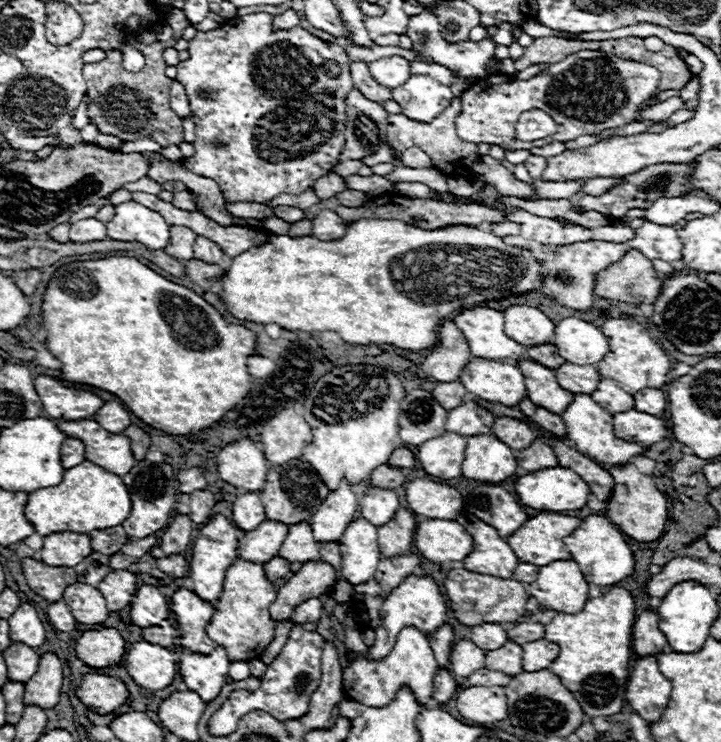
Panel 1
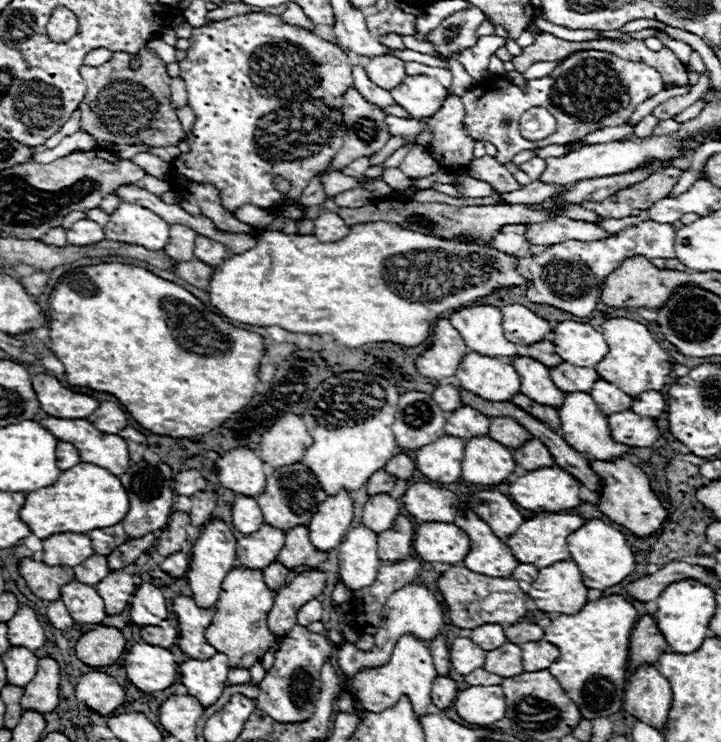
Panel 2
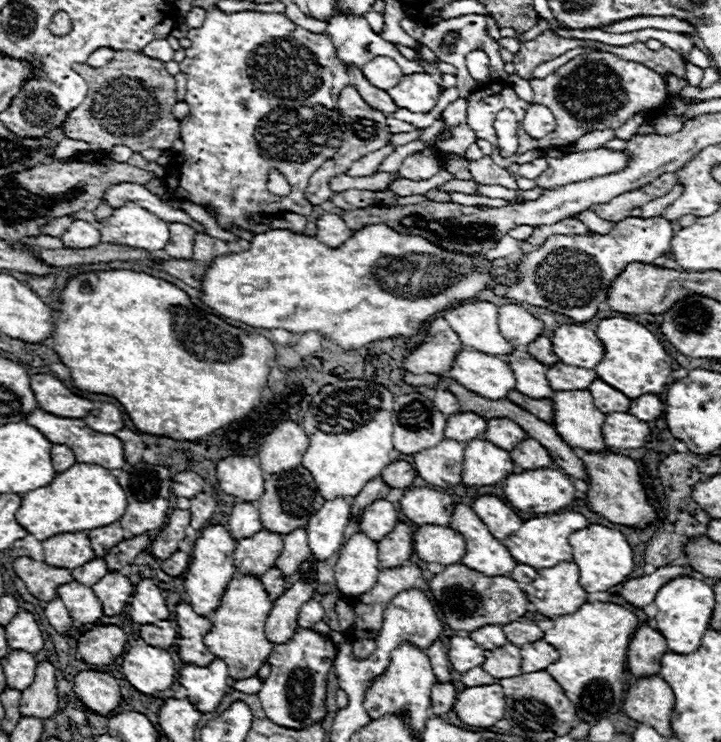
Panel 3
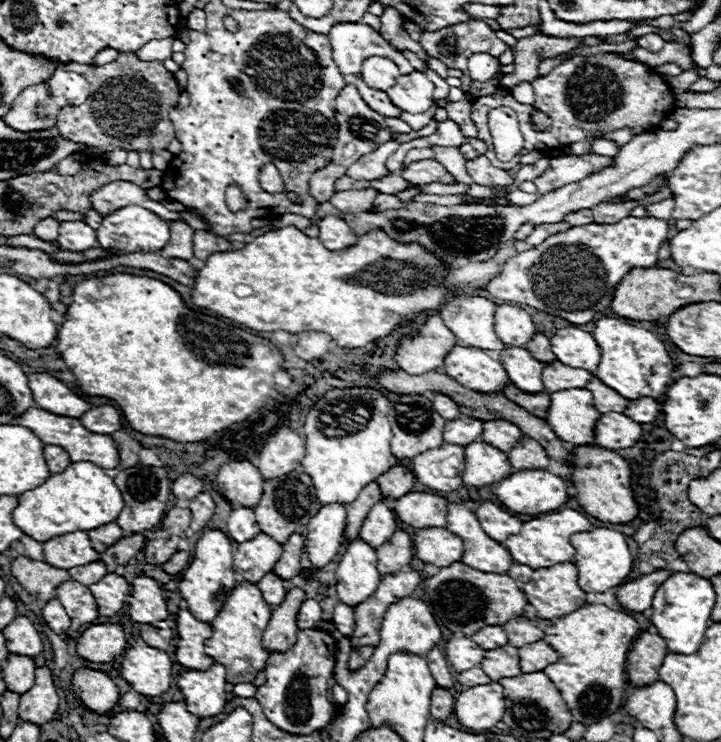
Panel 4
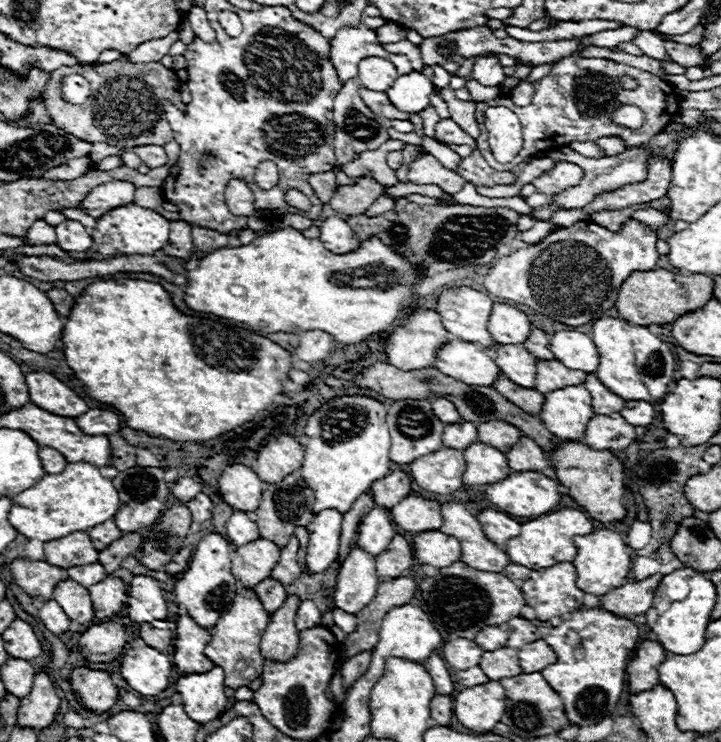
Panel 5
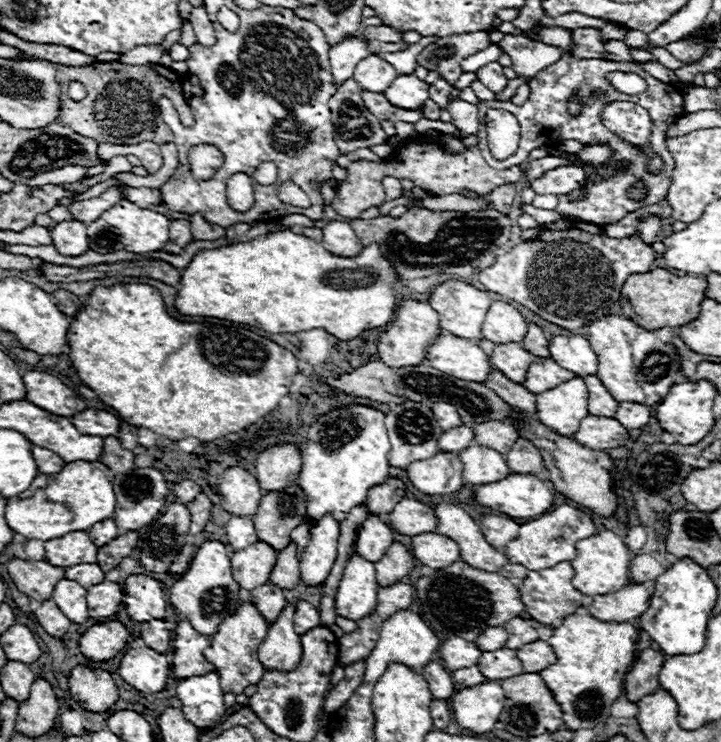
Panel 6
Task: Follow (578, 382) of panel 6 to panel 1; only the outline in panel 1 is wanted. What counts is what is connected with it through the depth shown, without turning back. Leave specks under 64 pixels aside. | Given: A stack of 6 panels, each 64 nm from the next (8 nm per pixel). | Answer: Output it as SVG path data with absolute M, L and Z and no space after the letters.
M576 394L576 400L562 414L562 420L568 428L568 440L572 444L576 444L578 452L588 454L588 458L596 460L598 464L622 466L622 464L628 464L630 458L642 456L646 450L650 450L650 446L646 446L646 444L636 444L636 442L626 442L626 440L616 438L612 414L606 408L602 408L598 402L594 402L592 396L588 396L588 394Z

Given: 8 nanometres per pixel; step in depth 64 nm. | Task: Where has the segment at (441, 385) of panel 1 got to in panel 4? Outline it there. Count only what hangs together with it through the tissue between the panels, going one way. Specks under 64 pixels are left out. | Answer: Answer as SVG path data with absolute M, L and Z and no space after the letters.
M436 394L434 400L432 400L436 412L440 412L440 416L444 416L446 420L454 420L456 416L460 416L460 410L456 406L456 402L450 398L450 396L444 396L444 394Z

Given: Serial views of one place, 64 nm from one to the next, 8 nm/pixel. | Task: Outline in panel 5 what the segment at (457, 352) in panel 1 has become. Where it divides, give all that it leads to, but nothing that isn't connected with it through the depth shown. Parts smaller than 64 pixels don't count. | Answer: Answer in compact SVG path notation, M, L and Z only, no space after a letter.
M414 310L406 322L402 326L398 326L390 338L388 338L388 346L386 346L386 354L388 354L388 364L400 368L400 370L420 370L420 368L430 368L434 366L436 360L436 352L440 350L440 346L444 342L448 342L448 330L444 330L440 314L436 314L434 310Z

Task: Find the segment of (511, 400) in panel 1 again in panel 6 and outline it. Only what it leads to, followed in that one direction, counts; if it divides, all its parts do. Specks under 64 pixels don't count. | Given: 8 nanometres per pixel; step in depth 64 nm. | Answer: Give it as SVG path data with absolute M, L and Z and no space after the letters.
M442 334L428 348L426 360L432 368L468 382L484 382L494 370L480 346L454 334Z

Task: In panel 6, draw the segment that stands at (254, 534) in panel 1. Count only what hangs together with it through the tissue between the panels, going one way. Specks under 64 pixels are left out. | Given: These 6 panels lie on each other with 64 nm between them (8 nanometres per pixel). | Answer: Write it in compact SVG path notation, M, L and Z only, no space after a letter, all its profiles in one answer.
M264 542L250 544L248 548L242 548L230 556L232 576L240 584L240 588L254 590L268 582L276 558L278 554L270 544Z

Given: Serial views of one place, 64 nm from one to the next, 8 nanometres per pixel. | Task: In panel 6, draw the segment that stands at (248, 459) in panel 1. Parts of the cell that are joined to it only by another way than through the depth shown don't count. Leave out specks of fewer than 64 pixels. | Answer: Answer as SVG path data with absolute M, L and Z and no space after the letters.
M228 468L222 474L222 482L218 486L218 494L222 496L220 506L236 516L252 516L260 504L262 488L260 482L244 468Z

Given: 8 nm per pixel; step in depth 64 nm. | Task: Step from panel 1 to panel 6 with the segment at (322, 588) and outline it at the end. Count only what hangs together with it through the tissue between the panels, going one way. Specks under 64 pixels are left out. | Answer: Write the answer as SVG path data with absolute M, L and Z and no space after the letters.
M288 602L274 624L268 626L268 634L264 642L258 648L260 662L266 668L280 668L280 670L292 670L296 662L300 662L302 646L300 646L300 634L294 630L294 610L296 604Z

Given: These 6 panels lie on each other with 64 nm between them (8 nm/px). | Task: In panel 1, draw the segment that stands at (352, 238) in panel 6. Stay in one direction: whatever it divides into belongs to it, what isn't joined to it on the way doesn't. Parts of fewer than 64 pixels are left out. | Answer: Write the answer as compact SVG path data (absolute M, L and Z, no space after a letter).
M320 210L316 214L316 218L312 220L312 236L318 240L338 240L340 236L344 236L346 226L344 220L332 212L332 210Z

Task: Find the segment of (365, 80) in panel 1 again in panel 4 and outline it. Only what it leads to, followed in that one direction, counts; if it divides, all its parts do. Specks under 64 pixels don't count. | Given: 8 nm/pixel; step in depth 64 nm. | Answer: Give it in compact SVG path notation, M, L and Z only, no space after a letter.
M358 76L354 78L354 86L358 88L362 100L374 110L374 112L380 112L382 116L390 116L390 118L398 118L400 110L392 104L392 100L388 98L386 92L380 92L376 88L370 88L368 84L364 84L364 80Z

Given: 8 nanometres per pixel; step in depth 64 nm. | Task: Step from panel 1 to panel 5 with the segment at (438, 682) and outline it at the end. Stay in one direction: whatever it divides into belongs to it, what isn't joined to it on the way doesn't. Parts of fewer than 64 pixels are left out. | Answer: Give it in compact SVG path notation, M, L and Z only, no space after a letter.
M434 694L432 704L430 704L430 714L432 720L438 726L448 726L450 718L452 718L452 698L450 696L442 696L442 694Z

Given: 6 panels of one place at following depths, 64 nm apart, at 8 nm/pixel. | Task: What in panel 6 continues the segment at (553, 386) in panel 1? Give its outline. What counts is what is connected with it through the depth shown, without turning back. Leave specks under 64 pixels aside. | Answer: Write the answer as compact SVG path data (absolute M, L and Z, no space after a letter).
M510 342L510 344L496 344L490 360L494 368L502 372L506 378L510 378L516 384L524 384L528 368L532 364L532 354L524 350L522 344Z

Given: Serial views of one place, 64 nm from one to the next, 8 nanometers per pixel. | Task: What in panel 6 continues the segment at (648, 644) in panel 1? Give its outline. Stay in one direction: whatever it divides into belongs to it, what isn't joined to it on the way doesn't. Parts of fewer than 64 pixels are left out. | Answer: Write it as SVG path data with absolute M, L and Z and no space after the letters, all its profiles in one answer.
M646 648L638 652L636 660L626 672L626 696L630 702L638 702L642 696L652 694L660 688L658 682L658 672L664 664L664 652Z

